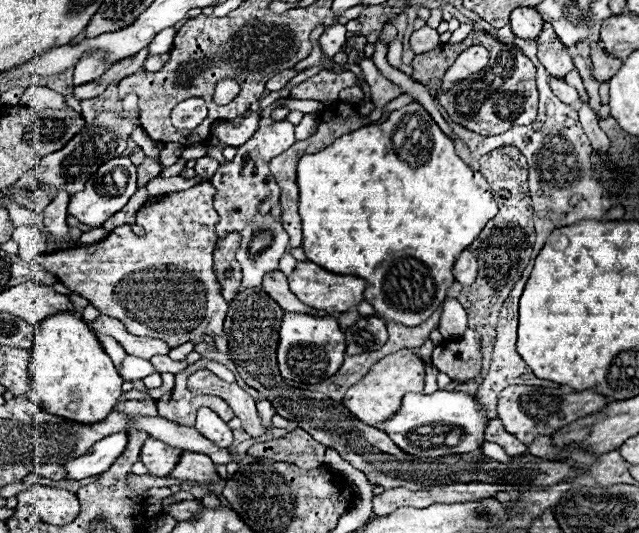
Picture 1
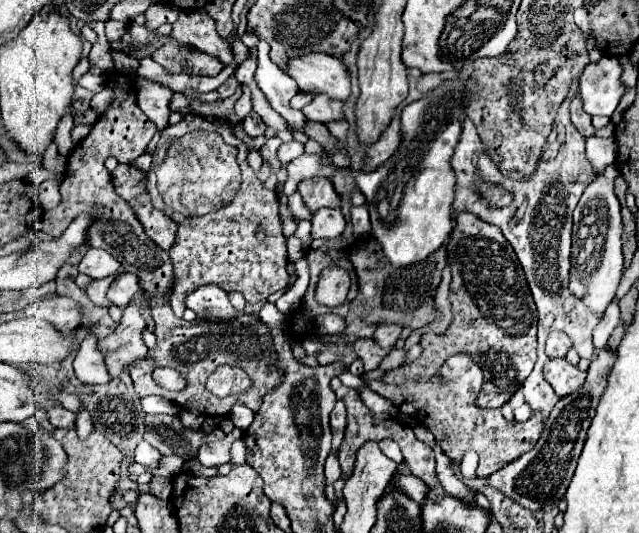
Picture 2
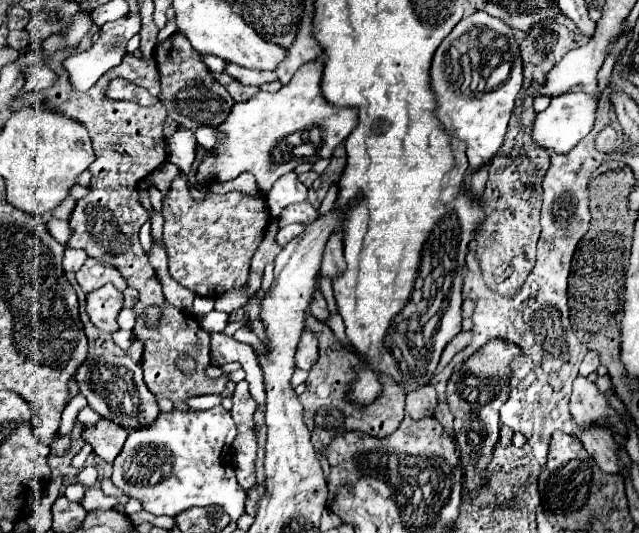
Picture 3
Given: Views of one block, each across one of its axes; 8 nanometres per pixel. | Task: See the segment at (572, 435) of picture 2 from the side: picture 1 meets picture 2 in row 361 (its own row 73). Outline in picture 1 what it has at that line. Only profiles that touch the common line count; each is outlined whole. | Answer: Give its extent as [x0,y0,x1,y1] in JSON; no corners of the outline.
[592,48,622,82]

